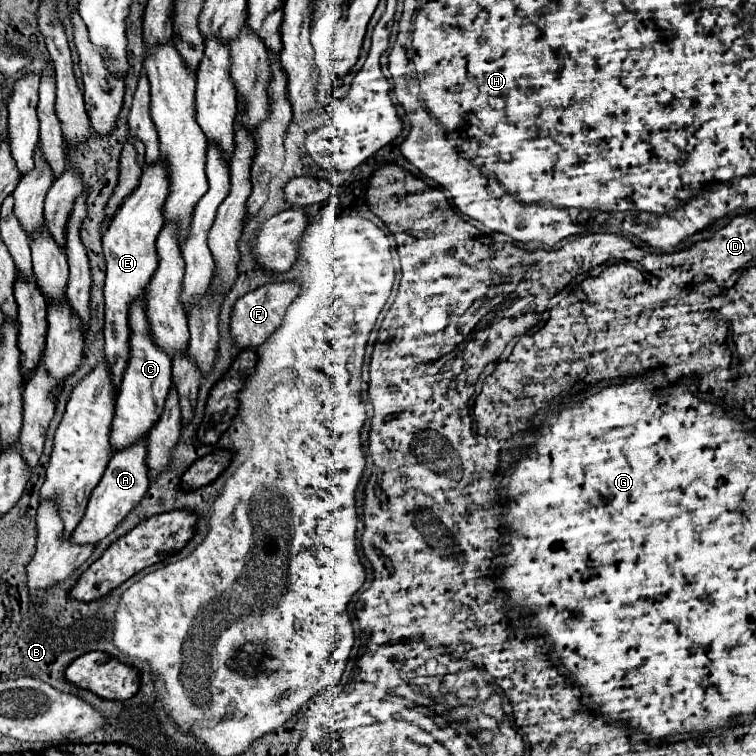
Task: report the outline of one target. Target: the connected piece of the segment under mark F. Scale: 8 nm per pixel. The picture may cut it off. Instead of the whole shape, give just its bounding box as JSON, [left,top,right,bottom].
[231,283,299,349]

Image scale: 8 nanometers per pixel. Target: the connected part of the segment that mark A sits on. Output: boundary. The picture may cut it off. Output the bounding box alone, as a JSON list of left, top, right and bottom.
[71,437,149,543]

